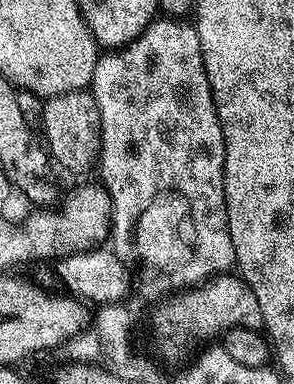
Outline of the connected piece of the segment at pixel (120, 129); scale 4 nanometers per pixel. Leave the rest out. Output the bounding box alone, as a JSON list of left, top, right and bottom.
[89,18,235,298]

